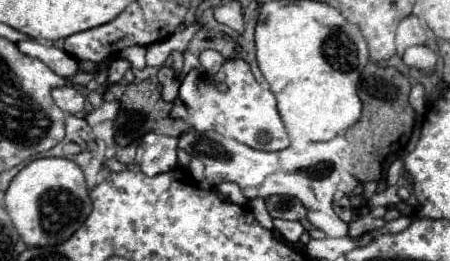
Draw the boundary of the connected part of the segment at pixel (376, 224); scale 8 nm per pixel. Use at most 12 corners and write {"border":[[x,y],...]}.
{"border":[[372,214],[348,222],[348,236],[380,230],[386,222]]}

